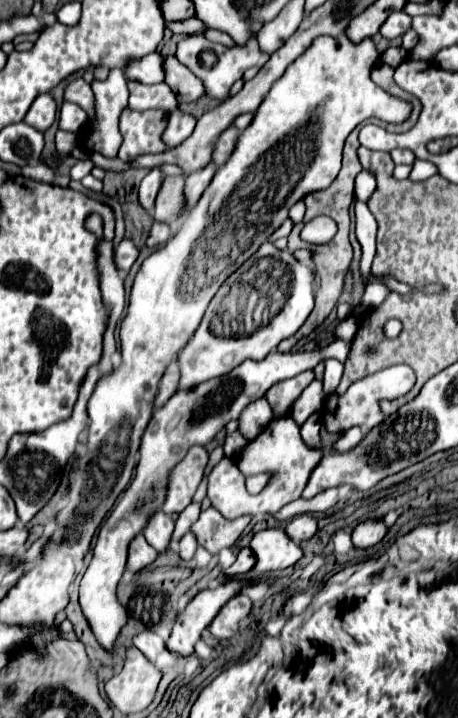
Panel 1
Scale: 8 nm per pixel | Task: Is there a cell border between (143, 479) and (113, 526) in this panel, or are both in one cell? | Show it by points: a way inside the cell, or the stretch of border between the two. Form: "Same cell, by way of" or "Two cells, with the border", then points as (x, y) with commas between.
Same cell, by way of (129, 502)

